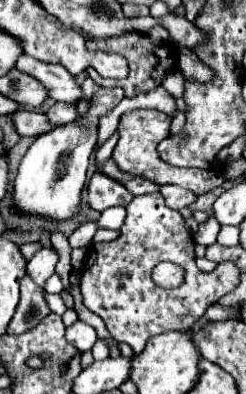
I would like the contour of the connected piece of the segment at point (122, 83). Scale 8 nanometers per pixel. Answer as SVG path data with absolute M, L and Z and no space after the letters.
M130 32L130 34L122 34L120 38L108 38L108 40L88 40L86 42L88 50L108 50L108 52L118 52L122 54L126 60L128 60L128 66L130 66L130 74L126 80L118 80L116 88L122 88L124 94L128 98L140 94L140 92L148 92L148 90L154 90L156 86L160 86L164 74L168 70L174 68L176 64L176 52L172 46L156 46L146 34L140 34L140 32Z

